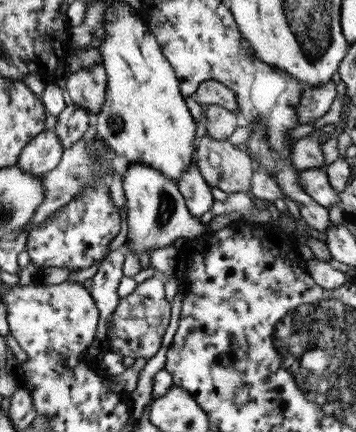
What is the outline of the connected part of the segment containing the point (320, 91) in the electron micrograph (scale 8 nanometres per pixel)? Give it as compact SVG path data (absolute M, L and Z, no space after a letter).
M333 81L316 88L304 87L302 95L300 95L300 105L298 105L298 125L310 124L317 118L324 116L334 98L337 96L336 85Z

